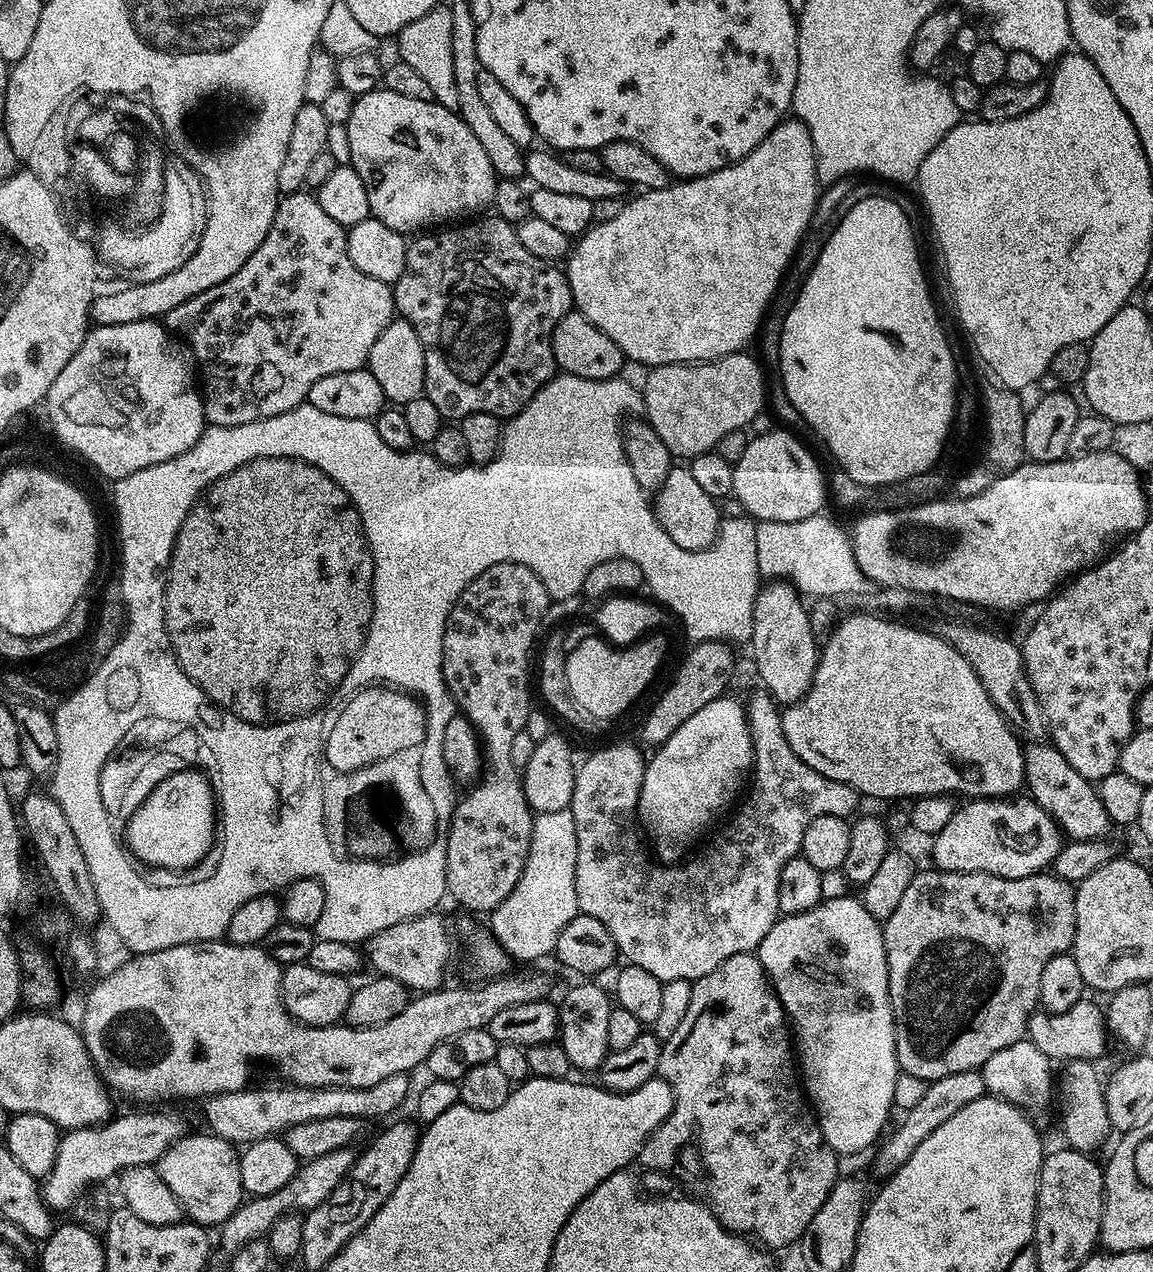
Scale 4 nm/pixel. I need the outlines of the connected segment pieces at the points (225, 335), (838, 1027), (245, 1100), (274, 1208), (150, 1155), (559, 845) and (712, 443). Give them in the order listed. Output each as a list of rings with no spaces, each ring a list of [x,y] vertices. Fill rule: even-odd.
[[[301,190],[289,192],[281,199],[274,214],[274,222],[266,238],[262,238],[262,246],[258,246],[258,250],[254,250],[254,254],[246,258],[246,262],[233,276],[174,306],[163,317],[162,323],[169,332],[175,334],[187,345],[198,365],[198,376],[202,381],[205,421],[218,428],[229,428],[289,412],[307,401],[310,386],[314,386],[318,378],[326,378],[326,374],[338,374],[346,370],[358,370],[365,367],[368,363],[370,346],[374,346],[378,334],[382,334],[382,330],[386,330],[386,326],[394,319],[396,299],[392,297],[392,289],[393,285],[378,282],[378,278],[370,278],[370,274],[362,274],[362,270],[358,270],[358,266],[350,262],[348,234],[345,228],[338,222],[334,222],[334,218],[330,218],[330,214],[322,210],[322,206],[318,206],[315,195],[311,191]]]
[[[845,894],[835,898],[825,899],[823,902],[811,908],[809,912],[797,912],[784,914],[776,921],[776,925],[768,931],[766,938],[762,938],[758,955],[764,973],[773,988],[776,996],[784,1008],[784,1015],[790,1025],[791,1035],[794,1037],[794,1052],[798,1057],[798,1072],[802,1077],[802,1088],[814,1109],[816,1123],[822,1130],[822,1138],[841,1157],[852,1156],[855,1152],[864,1152],[872,1143],[881,1139],[880,1131],[888,1124],[888,1115],[894,1112],[895,1082],[902,1073],[899,1058],[896,1054],[897,1026],[895,1015],[892,1012],[890,1002],[890,990],[888,989],[888,954],[889,945],[886,943],[886,932],[883,927],[864,909],[859,899],[851,900],[851,895]]]
[[[403,1072],[394,1074],[374,1086],[365,1088],[306,1088],[303,1086],[284,1086],[288,1088],[248,1088],[238,1092],[217,1092],[203,1101],[204,1120],[208,1123],[207,1131],[214,1136],[220,1136],[237,1146],[247,1146],[255,1140],[265,1140],[268,1136],[276,1136],[288,1131],[294,1124],[305,1124],[318,1118],[330,1118],[331,1116],[388,1116],[396,1112],[404,1104],[408,1096],[409,1077]]]
[[[351,1147],[336,1148],[330,1154],[322,1158],[314,1158],[301,1163],[297,1167],[294,1178],[282,1186],[282,1190],[274,1190],[274,1194],[269,1196],[253,1196],[245,1199],[237,1208],[234,1215],[225,1220],[220,1232],[220,1244],[228,1251],[228,1254],[235,1254],[240,1248],[247,1248],[252,1241],[259,1241],[267,1234],[274,1222],[283,1215],[291,1212],[307,1214],[313,1208],[317,1208],[322,1201],[330,1198],[332,1191],[338,1186],[338,1182],[352,1169],[352,1164],[356,1161],[357,1153],[351,1152]]]
[[[136,1112],[133,1116],[120,1116],[117,1120],[109,1119],[97,1127],[74,1129],[65,1131],[60,1141],[60,1149],[56,1155],[54,1166],[42,1184],[42,1200],[56,1212],[64,1212],[71,1206],[92,1183],[104,1182],[104,1172],[111,1172],[116,1164],[125,1164],[127,1168],[136,1165],[155,1165],[160,1155],[173,1144],[174,1141],[185,1135],[186,1128],[180,1120],[164,1118],[160,1114],[144,1114]]]
[[[563,808],[539,813],[532,822],[532,838],[520,877],[506,899],[490,914],[490,920],[492,920],[490,931],[513,961],[532,960],[535,956],[542,955],[547,948],[549,951],[555,945],[557,934],[578,914],[574,886],[575,871],[576,831],[571,811]]]
[[[733,354],[730,356],[722,356],[715,362],[693,362],[690,364],[658,364],[651,369],[652,372],[644,380],[644,388],[642,384],[642,412],[646,417],[646,421],[650,427],[652,427],[661,438],[662,442],[669,449],[673,457],[679,458],[679,456],[685,456],[685,458],[691,458],[694,456],[701,456],[703,452],[711,452],[720,443],[720,439],[726,434],[731,432],[739,432],[747,429],[748,423],[763,410],[764,404],[766,408],[766,392],[764,396],[764,372],[760,369],[760,364],[754,357],[748,356],[749,354]]]

